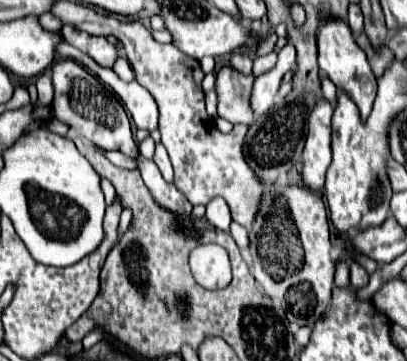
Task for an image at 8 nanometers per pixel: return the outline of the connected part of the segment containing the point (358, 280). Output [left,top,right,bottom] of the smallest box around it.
[350,262,368,288]

